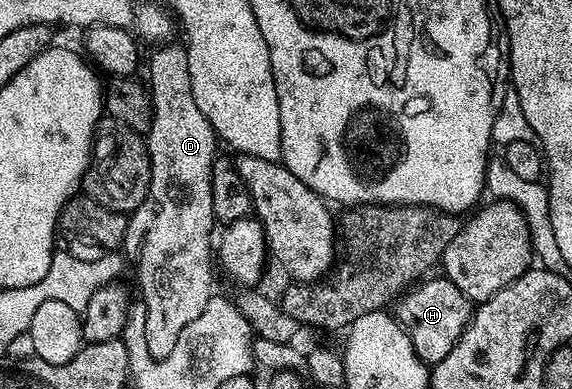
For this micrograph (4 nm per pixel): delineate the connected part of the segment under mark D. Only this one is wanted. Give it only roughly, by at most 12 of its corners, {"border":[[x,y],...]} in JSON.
{"border":[[184,45],[148,55],[151,184],[128,215],[147,348],[215,296],[219,139]]}

